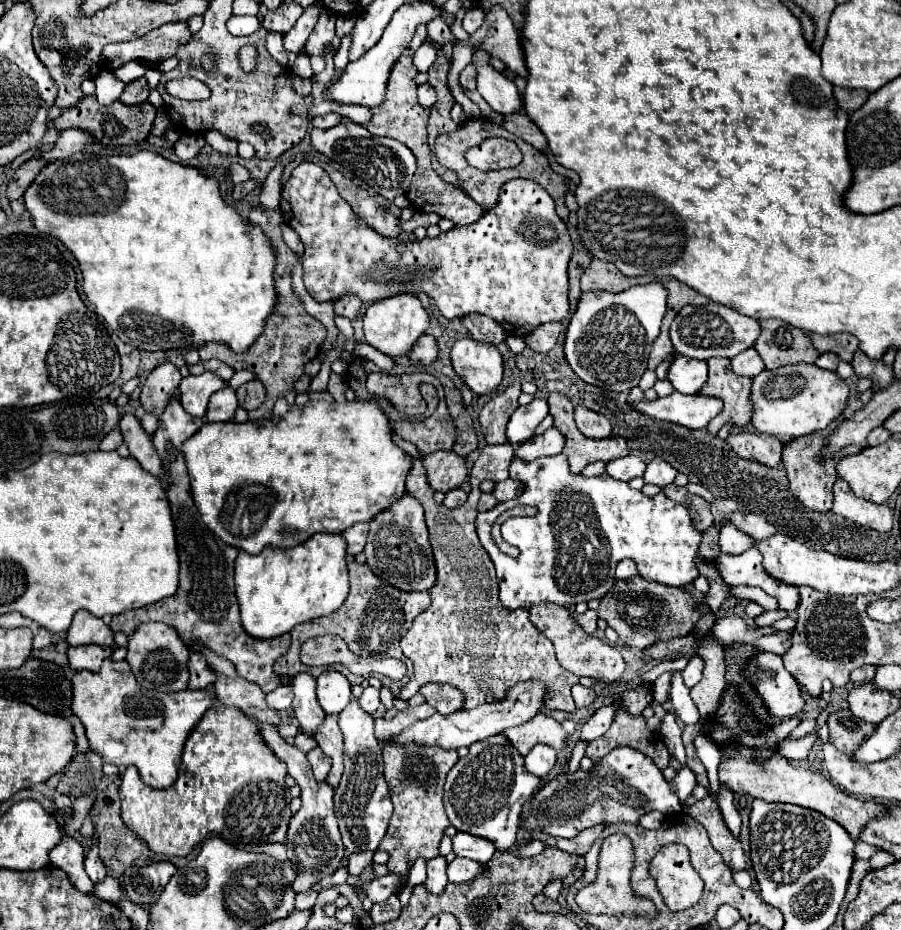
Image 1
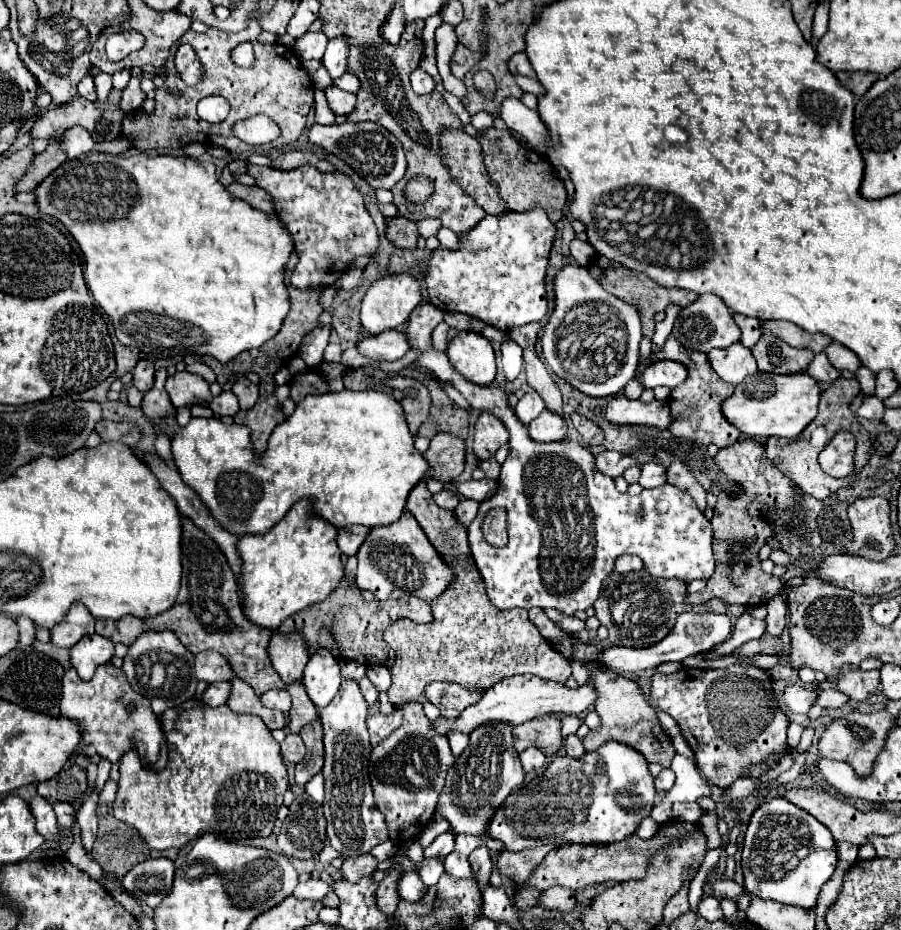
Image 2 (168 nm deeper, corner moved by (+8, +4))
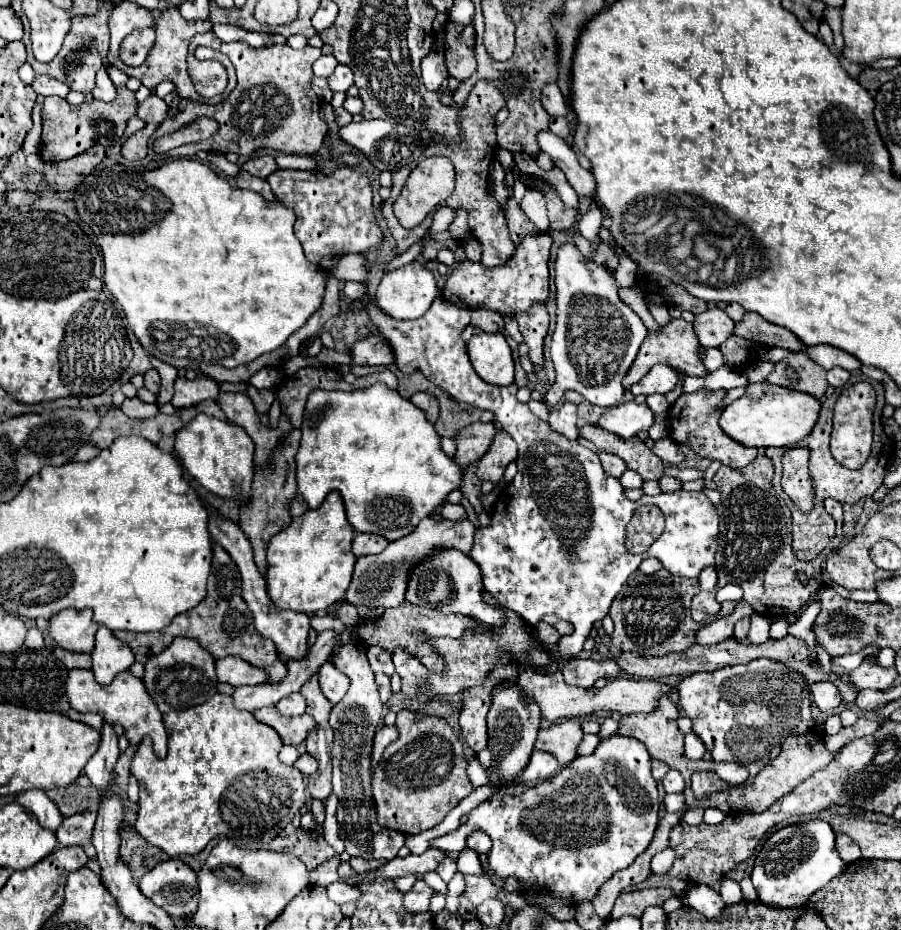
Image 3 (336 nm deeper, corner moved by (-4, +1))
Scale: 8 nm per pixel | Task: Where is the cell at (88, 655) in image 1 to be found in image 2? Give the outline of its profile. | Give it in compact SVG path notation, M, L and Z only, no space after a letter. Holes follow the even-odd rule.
M86 635L70 649L70 663L78 671L82 681L92 679L94 669L102 663L108 663L114 655L114 643L100 635Z

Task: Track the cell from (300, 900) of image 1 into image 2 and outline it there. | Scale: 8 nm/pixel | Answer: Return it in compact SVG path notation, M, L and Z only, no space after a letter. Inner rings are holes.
M308 879L306 883L298 883L294 897L296 899L324 899L328 889L330 889L328 883L320 881L320 879Z

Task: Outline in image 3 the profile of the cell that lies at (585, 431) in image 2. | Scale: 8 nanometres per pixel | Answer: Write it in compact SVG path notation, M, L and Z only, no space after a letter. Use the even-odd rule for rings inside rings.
M582 426L578 430L580 438L592 442L596 448L600 448L600 452L608 452L608 454L616 454L620 456L628 470L638 472L644 480L660 480L664 476L664 464L660 458L656 458L652 454L652 450L642 444L642 440L638 436L632 438L620 438L612 432L606 432L602 428L596 426Z

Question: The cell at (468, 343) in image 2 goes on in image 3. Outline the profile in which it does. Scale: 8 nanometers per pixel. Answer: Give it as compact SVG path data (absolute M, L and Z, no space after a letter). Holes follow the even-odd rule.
M478 332L468 340L468 354L476 374L496 386L508 386L514 382L512 350L502 334Z

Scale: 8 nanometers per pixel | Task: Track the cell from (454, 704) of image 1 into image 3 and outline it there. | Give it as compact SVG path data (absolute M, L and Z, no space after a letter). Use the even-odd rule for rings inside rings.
M496 666L492 674L488 674L488 680L484 680L480 686L472 686L464 690L462 708L460 708L460 730L466 744L480 752L488 746L488 730L486 730L486 714L490 706L490 694L492 690L504 682L518 676L518 666Z

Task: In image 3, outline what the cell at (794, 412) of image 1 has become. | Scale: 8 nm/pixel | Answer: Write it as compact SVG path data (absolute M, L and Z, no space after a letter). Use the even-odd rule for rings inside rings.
M760 382L760 384L750 384L742 398L734 400L730 406L722 410L720 428L732 440L748 448L792 446L804 440L812 432L818 420L818 412L820 412L820 400L816 400L814 396L780 388L770 382Z

